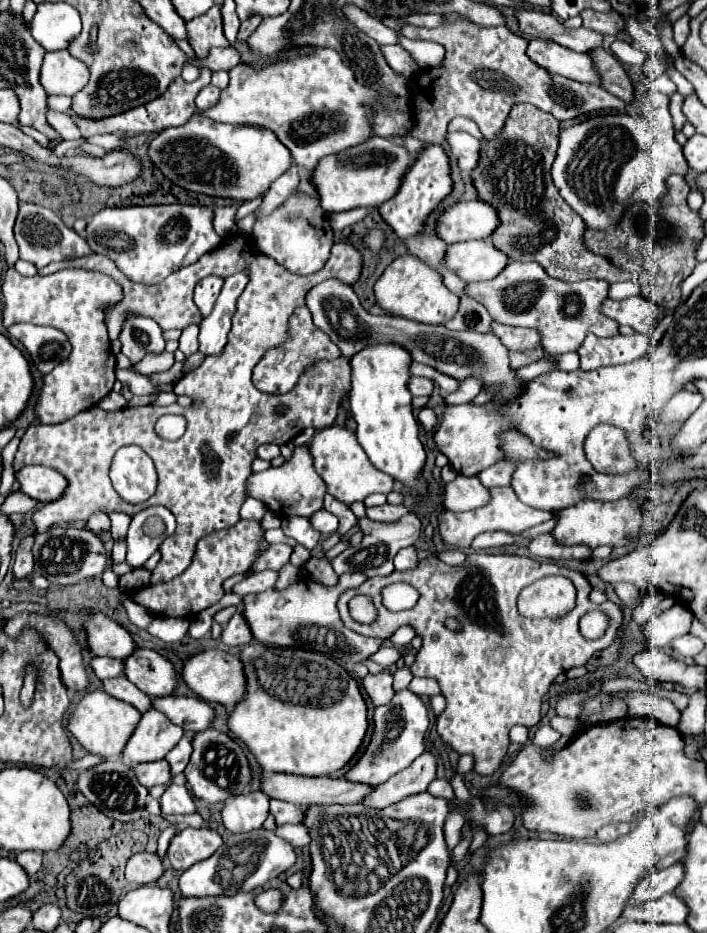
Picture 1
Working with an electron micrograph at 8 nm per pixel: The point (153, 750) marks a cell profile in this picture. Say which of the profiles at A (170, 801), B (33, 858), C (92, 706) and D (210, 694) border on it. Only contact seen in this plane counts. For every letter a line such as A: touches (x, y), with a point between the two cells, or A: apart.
A: apart
B: apart
C: touches (130, 736)
D: apart

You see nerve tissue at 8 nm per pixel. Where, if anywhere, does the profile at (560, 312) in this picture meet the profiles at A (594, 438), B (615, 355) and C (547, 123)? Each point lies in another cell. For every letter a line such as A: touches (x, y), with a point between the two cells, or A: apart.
A: apart
B: touches (595, 335)
C: touches (555, 277)

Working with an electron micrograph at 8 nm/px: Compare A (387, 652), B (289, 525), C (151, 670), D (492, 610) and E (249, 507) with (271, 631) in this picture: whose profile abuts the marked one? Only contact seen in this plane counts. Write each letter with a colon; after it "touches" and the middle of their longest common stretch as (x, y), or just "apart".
A: touches (376, 651)
B: apart
C: apart
D: touches (342, 620)
E: apart

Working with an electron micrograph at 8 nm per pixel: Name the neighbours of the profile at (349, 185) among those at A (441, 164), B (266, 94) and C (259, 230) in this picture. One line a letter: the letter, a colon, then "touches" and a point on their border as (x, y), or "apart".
A: touches (399, 185)
B: touches (339, 152)
C: touches (320, 206)

